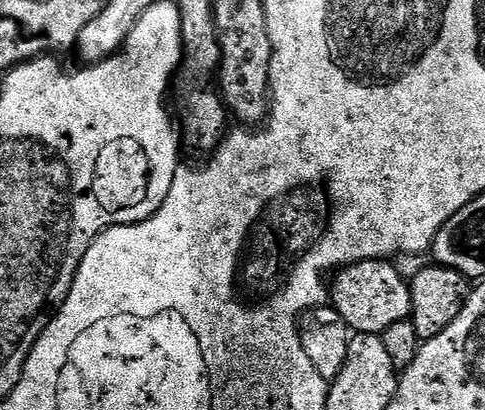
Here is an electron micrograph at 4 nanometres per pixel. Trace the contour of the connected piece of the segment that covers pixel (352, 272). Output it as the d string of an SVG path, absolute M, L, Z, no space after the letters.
M388 258L365 259L362 263L351 263L348 267L342 267L332 276L331 279L331 305L343 317L343 321L348 325L350 332L359 335L379 335L391 325L399 321L409 319L411 313L411 289L409 279L401 276L392 267Z

